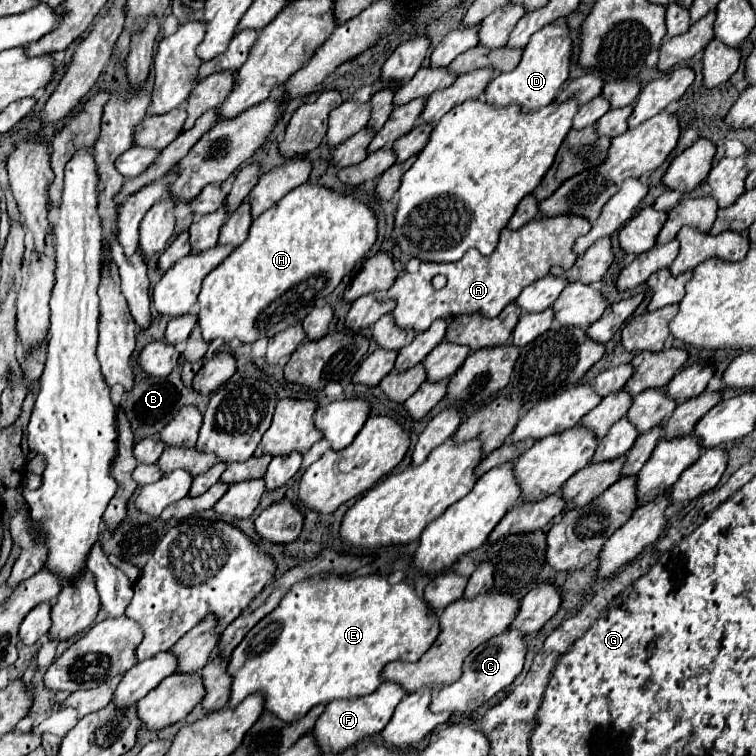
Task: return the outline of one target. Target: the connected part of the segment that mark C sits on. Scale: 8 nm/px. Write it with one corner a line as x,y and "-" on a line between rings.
506,629
504,633
492,637
490,641
482,643
478,649
474,649
466,661
464,661
464,673
462,677
448,685
442,687
434,699
432,699
432,711
460,711
460,713
470,713
472,709
480,707
488,699
492,699
498,691
506,689
522,671
524,667
524,657
528,651
528,643
524,639
522,631
516,629

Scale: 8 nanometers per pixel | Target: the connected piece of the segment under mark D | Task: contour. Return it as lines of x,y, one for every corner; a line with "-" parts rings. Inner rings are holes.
566,19
552,21
550,25
542,27
538,33
532,35
516,69
508,71
508,73
498,73
498,77
494,77
488,83
488,87
484,91
484,99
494,105
508,105
508,103
522,105
524,111
544,107
556,99
556,95
560,93
560,87
568,79
570,59
572,59
570,27
568,27

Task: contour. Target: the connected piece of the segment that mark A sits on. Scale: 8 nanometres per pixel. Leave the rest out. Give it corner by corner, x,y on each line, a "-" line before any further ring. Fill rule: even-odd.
556,215
556,219
538,217
518,231
506,227
500,233
500,243
492,255
484,257
476,251
468,251
460,263
422,263
416,273
398,275
384,299
396,299
394,319
398,327
412,327
416,333
426,331
436,319
448,319
464,313
480,311
486,317
496,317
506,305
516,301
516,295
520,295
526,285
548,275
554,265
570,269
578,259
572,251
574,241
576,237
588,233
590,227
592,223
588,223
588,219
580,219
580,215
-
434,275
446,275
446,287
434,289

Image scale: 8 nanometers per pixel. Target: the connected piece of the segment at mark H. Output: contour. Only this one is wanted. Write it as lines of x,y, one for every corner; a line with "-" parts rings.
300,185
284,199
280,199
274,207
264,211
258,219
254,219
248,239
238,245
202,281
202,291
198,297
198,323
202,337
206,341
214,341
218,337
232,341
234,337
238,337
242,343
254,343
260,335
272,337
294,325
296,321
302,321
308,311
312,311
312,307
320,299
328,297
342,281
342,277
354,269
354,265
374,245
376,237
378,219
368,203
350,193
338,193
324,185

